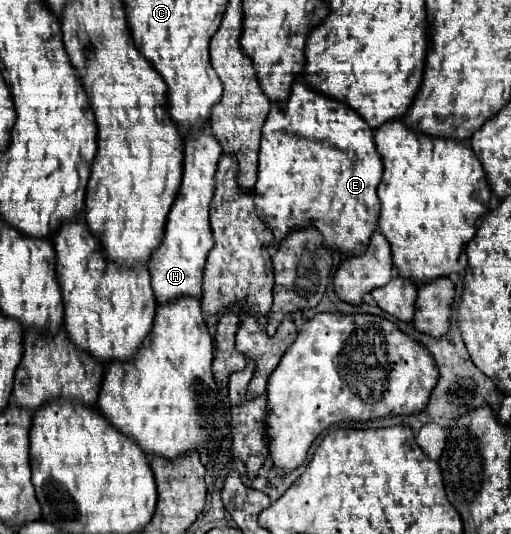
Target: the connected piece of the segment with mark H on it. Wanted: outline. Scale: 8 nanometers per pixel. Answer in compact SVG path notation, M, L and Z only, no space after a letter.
M192 132L186 138L184 150L184 178L180 192L172 204L172 210L166 220L166 234L162 246L152 254L148 272L152 276L152 290L156 302L170 304L178 298L202 298L202 276L206 256L212 250L212 230L208 222L208 208L216 188L216 164L222 154L222 146L208 132Z

